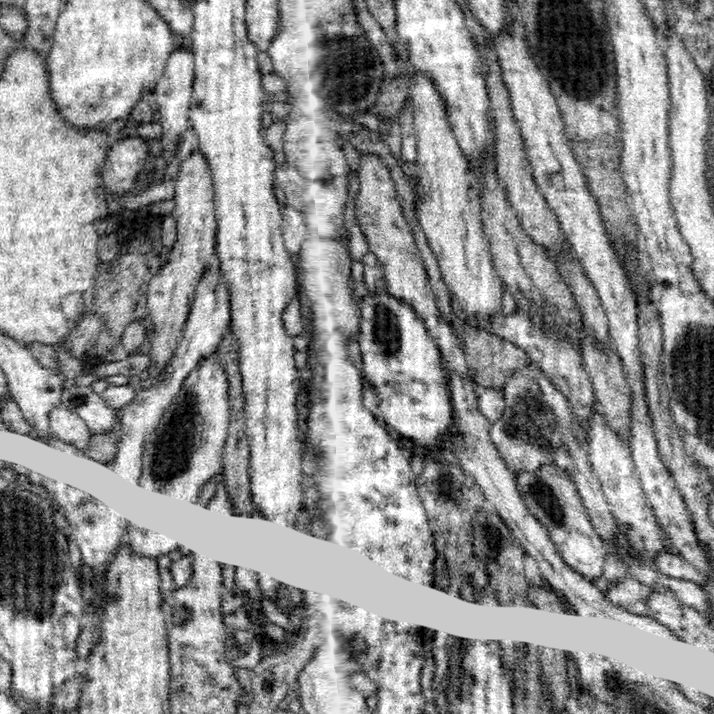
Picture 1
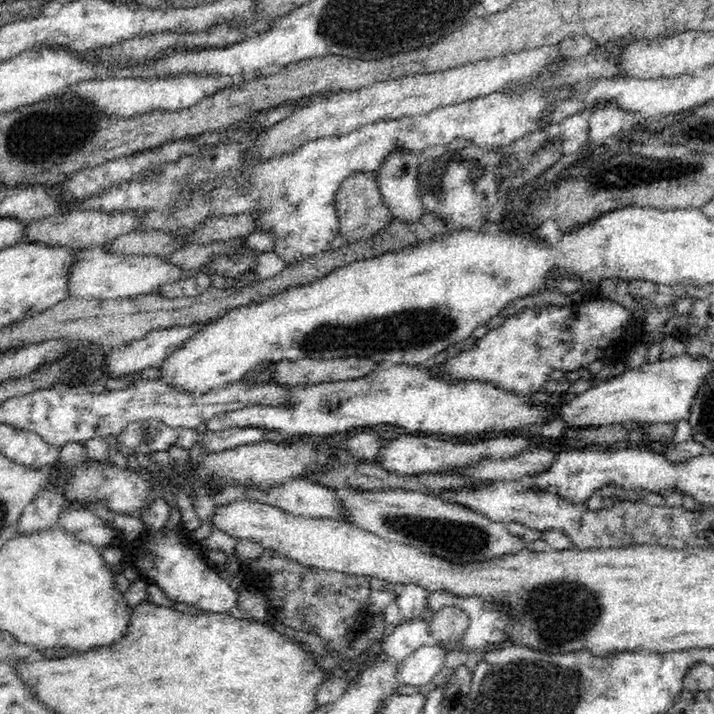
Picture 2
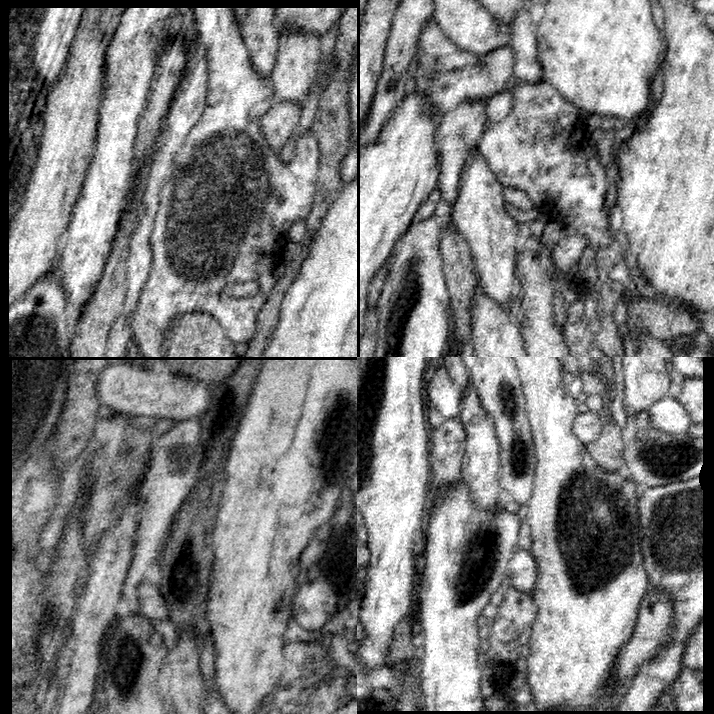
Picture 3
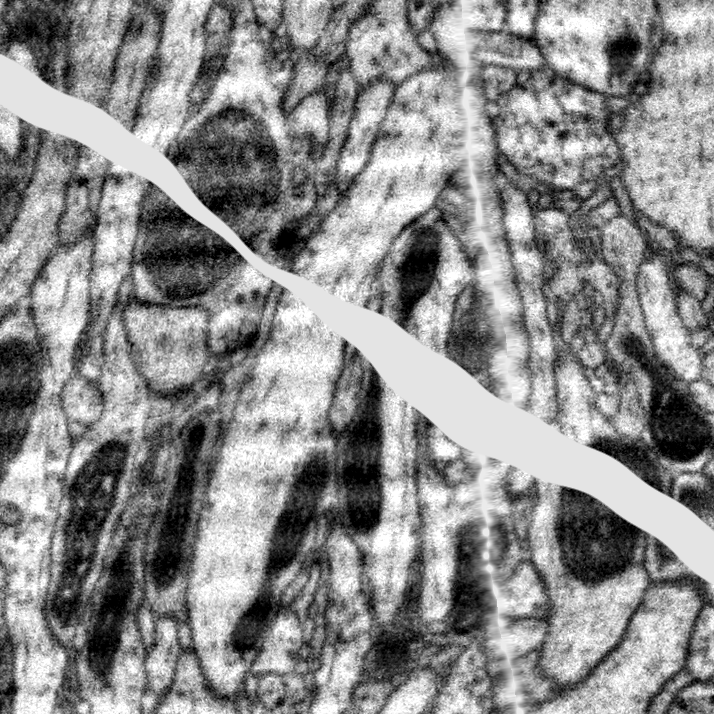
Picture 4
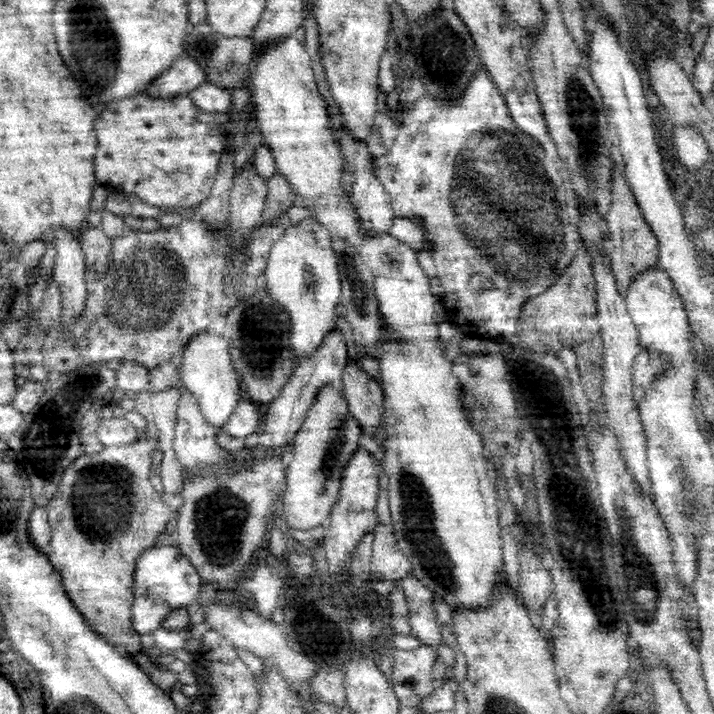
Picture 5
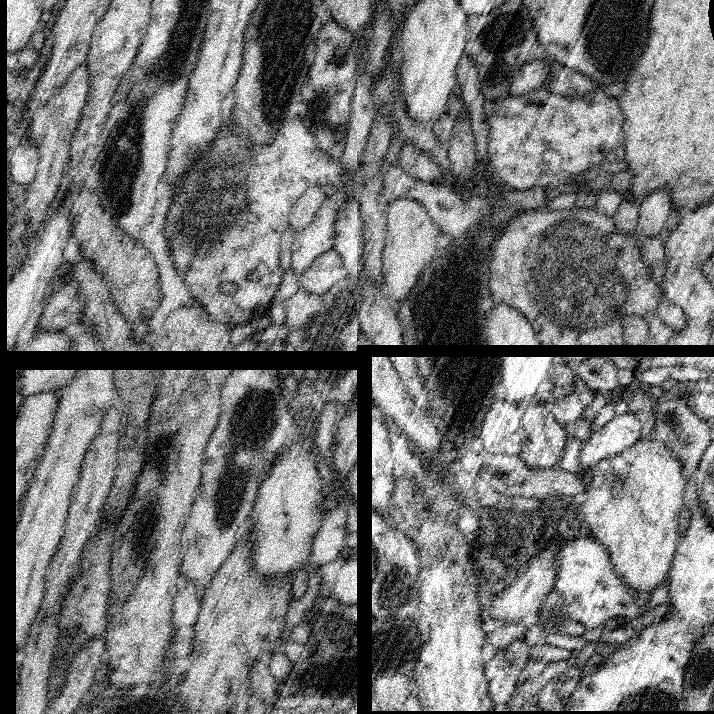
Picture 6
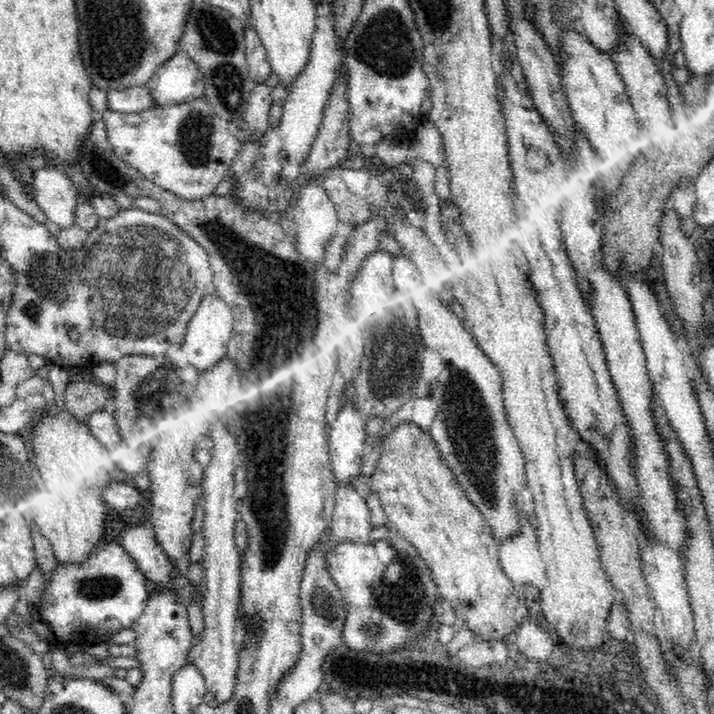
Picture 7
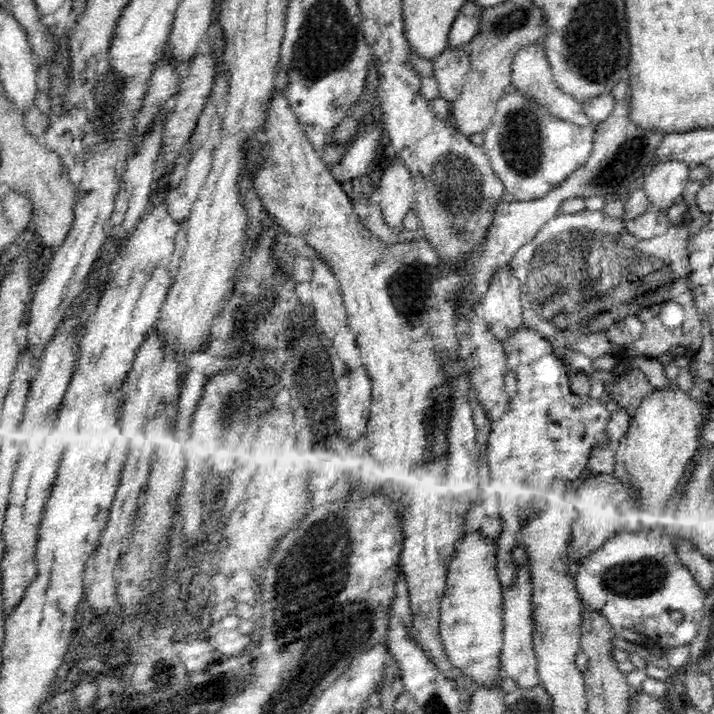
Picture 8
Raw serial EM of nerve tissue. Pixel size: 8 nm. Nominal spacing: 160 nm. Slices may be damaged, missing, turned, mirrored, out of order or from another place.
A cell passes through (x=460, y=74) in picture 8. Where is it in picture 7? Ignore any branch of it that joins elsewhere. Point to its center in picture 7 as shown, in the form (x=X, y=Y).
(x=256, y=116)

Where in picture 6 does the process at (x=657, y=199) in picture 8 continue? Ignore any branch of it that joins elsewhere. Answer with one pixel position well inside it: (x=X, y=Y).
(x=656, y=209)

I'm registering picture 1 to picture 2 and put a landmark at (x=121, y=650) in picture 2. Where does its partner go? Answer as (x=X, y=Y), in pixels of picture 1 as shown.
(x=59, y=104)

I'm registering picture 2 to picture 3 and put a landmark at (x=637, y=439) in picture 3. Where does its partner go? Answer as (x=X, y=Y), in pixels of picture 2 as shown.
(x=429, y=652)

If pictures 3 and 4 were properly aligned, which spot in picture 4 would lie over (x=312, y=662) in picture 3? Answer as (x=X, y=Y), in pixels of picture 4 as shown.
(x=282, y=695)

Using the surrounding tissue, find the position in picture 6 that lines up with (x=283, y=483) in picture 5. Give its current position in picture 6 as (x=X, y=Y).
(x=444, y=480)

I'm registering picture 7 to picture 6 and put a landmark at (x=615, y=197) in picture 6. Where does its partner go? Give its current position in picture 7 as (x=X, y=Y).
(x=106, y=206)

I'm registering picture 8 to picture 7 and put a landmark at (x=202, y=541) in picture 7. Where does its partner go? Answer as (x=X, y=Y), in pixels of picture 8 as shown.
(x=512, y=538)

